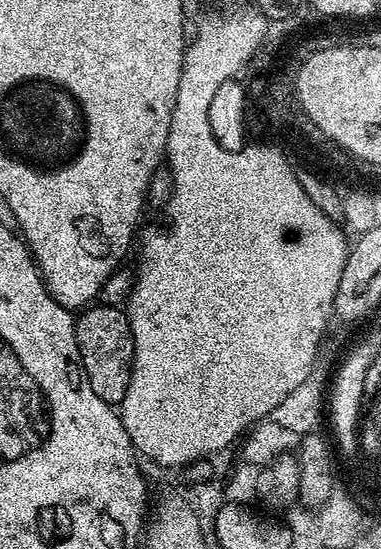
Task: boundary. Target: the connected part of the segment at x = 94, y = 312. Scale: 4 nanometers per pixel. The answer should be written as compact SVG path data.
M101 302L79 311L74 322L74 341L96 398L111 406L121 405L124 394L128 394L134 365L134 339L125 311Z

